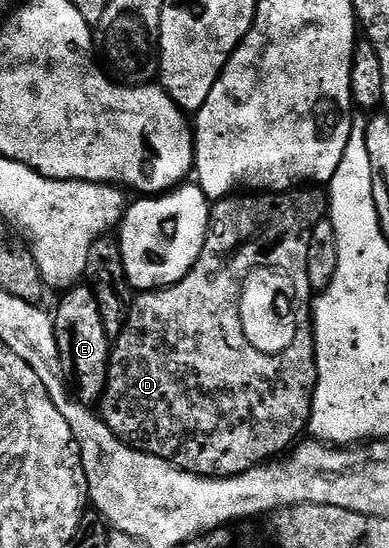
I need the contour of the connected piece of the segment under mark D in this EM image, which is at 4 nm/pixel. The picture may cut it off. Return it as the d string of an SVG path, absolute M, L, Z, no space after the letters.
M299 187L284 193L259 192L257 195L231 195L223 197L221 201L213 202L206 242L194 268L188 271L188 275L184 275L184 279L180 279L174 285L139 292L130 302L130 314L120 335L113 338L110 369L106 373L106 390L103 391L100 398L100 406L102 405L100 416L106 426L125 445L131 445L132 448L139 449L142 453L150 453L154 457L164 459L168 464L175 465L177 469L195 473L197 477L235 477L254 468L255 465L269 462L271 459L285 454L307 432L312 411L312 399L314 398L316 376L314 365L294 363L296 367L292 371L292 379L288 379L288 375L282 373L278 363L274 369L274 363L268 361L270 354L266 354L265 358L254 355L256 348L252 347L247 336L244 335L243 324L238 317L238 310L234 307L234 301L238 301L238 277L242 277L242 269L246 269L246 265L250 265L250 261L266 261L266 265L294 265L294 269L302 269L302 257L308 257L308 242L310 234L314 232L314 224L323 220L327 213L327 194L314 187Z

